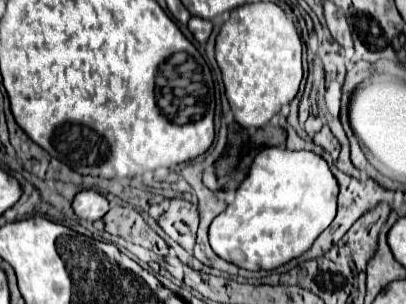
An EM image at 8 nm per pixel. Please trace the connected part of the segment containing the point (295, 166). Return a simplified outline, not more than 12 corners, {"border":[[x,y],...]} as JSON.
{"border":[[306,150],[258,152],[210,246],[274,270],[336,216],[338,182]]}

